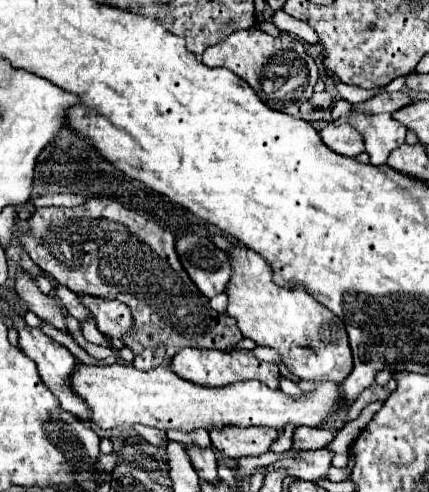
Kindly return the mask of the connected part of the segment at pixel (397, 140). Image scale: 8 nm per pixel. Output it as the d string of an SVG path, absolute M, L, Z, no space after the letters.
M353 113L338 119L337 125L344 122L353 125L357 133L363 137L365 151L369 153L373 165L385 165L389 153L405 143L407 129L401 123L397 123L389 113L381 115Z

